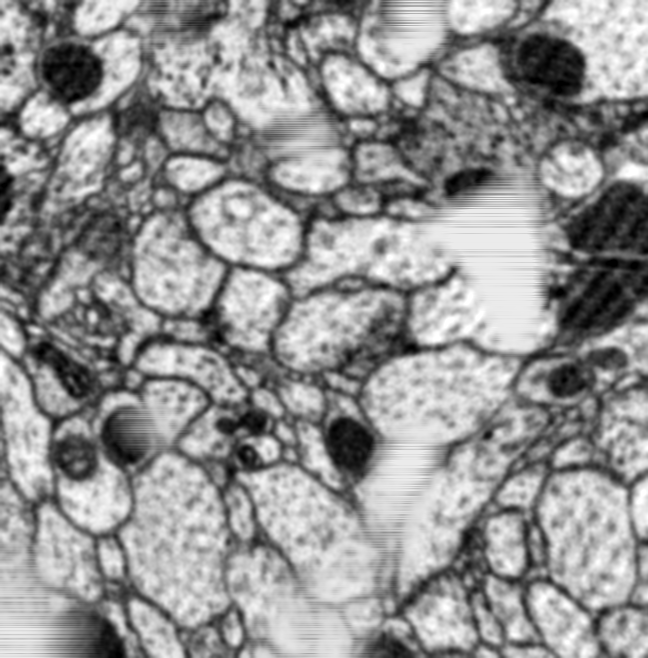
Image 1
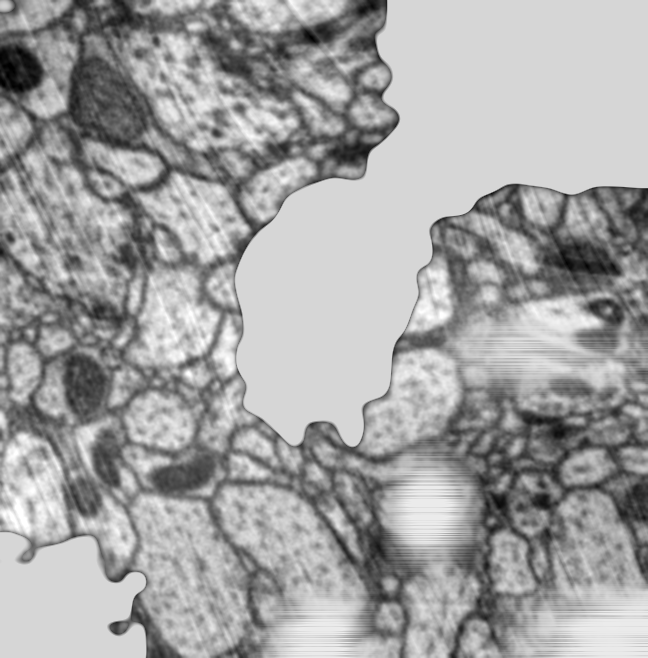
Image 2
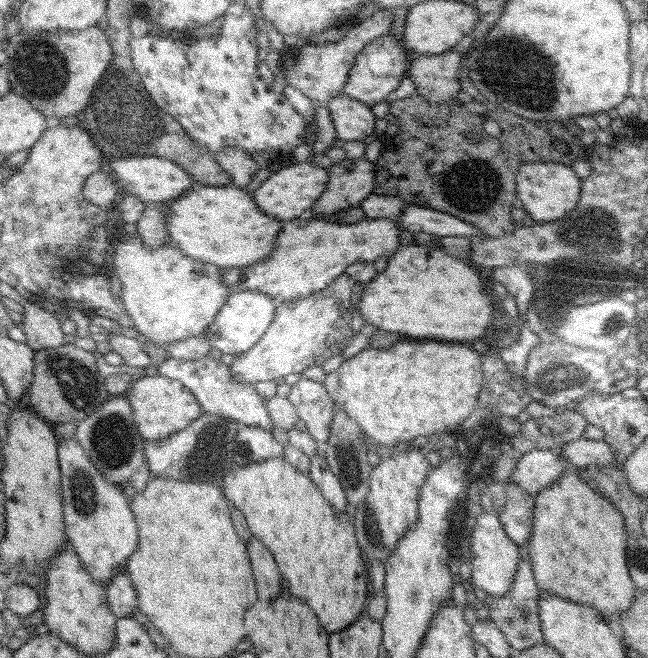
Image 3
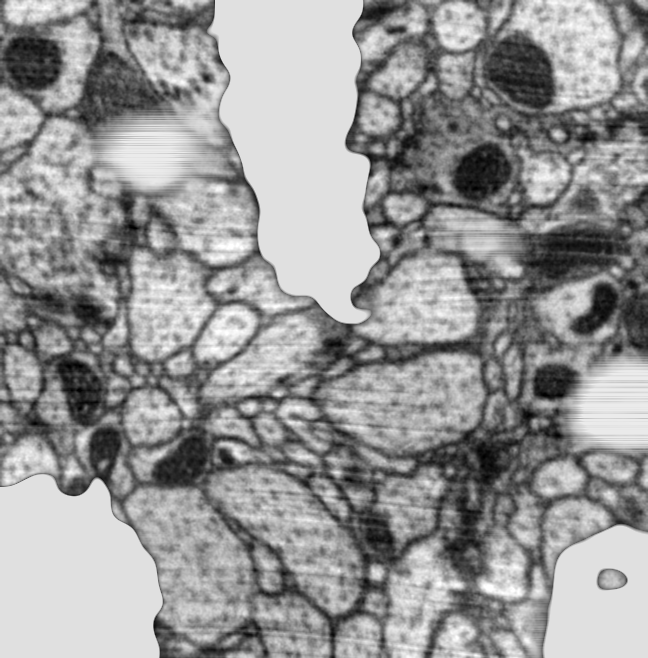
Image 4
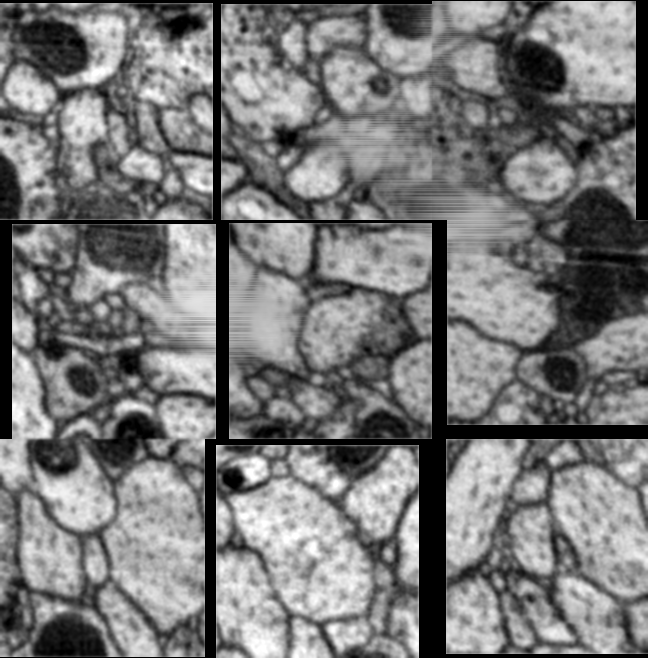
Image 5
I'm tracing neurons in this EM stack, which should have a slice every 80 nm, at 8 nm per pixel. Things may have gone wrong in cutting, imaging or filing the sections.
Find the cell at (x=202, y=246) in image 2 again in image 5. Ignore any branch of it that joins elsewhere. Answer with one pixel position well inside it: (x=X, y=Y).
(x=270, y=232)

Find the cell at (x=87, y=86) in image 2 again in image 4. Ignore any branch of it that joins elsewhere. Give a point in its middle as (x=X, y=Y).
(x=120, y=102)

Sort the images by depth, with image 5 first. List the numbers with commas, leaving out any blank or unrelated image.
5, 1, 3, 4, 2

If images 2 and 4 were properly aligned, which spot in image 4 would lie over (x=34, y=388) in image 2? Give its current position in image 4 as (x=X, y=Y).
(x=35, y=401)

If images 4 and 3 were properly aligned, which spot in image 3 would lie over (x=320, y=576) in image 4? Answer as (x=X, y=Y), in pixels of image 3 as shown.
(x=318, y=588)

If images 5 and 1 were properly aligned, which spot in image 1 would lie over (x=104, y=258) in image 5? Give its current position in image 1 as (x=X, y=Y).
(x=80, y=257)

